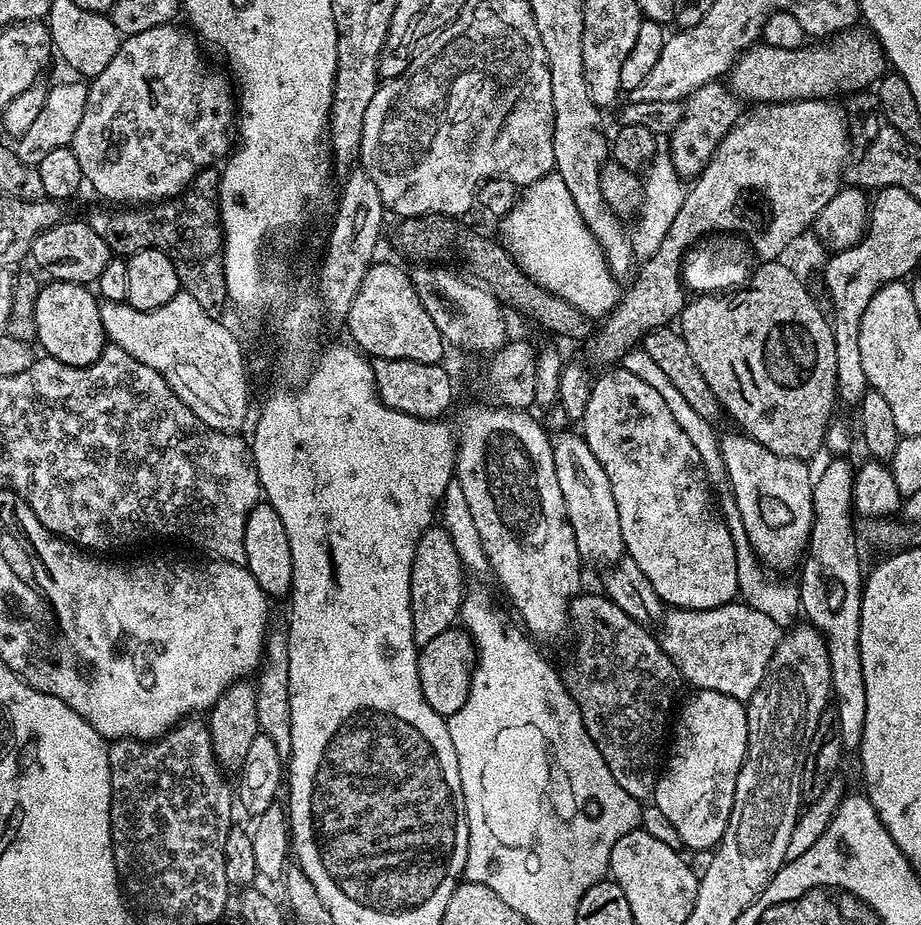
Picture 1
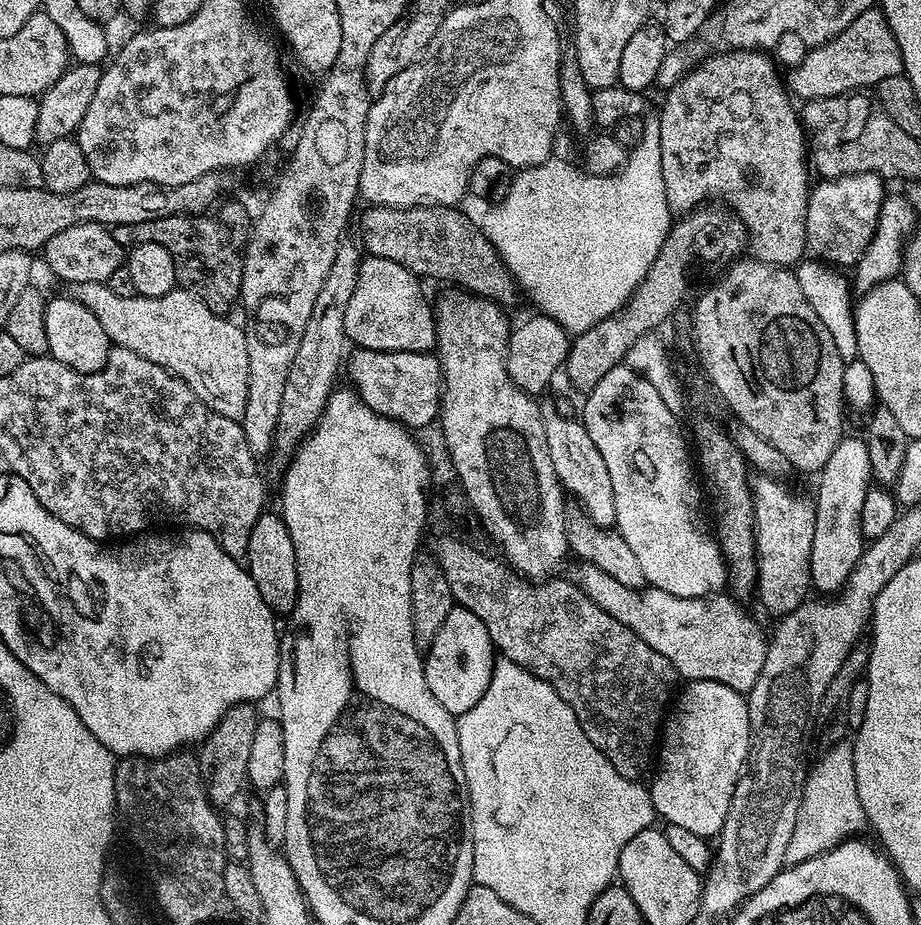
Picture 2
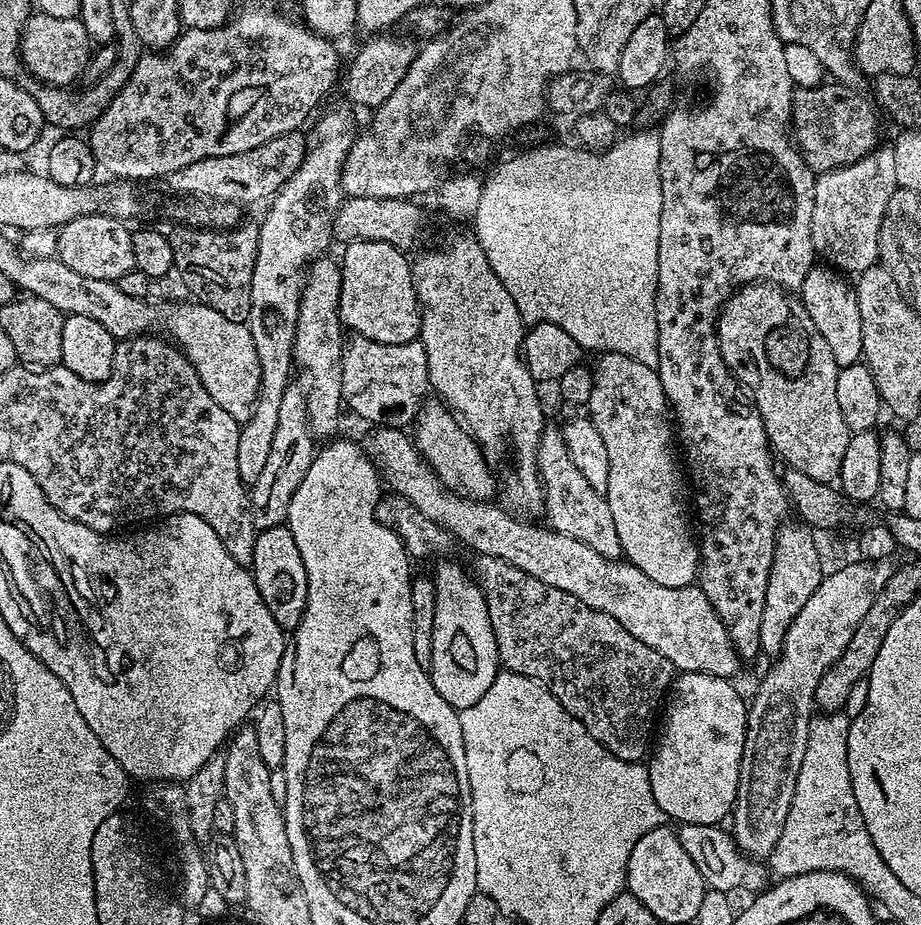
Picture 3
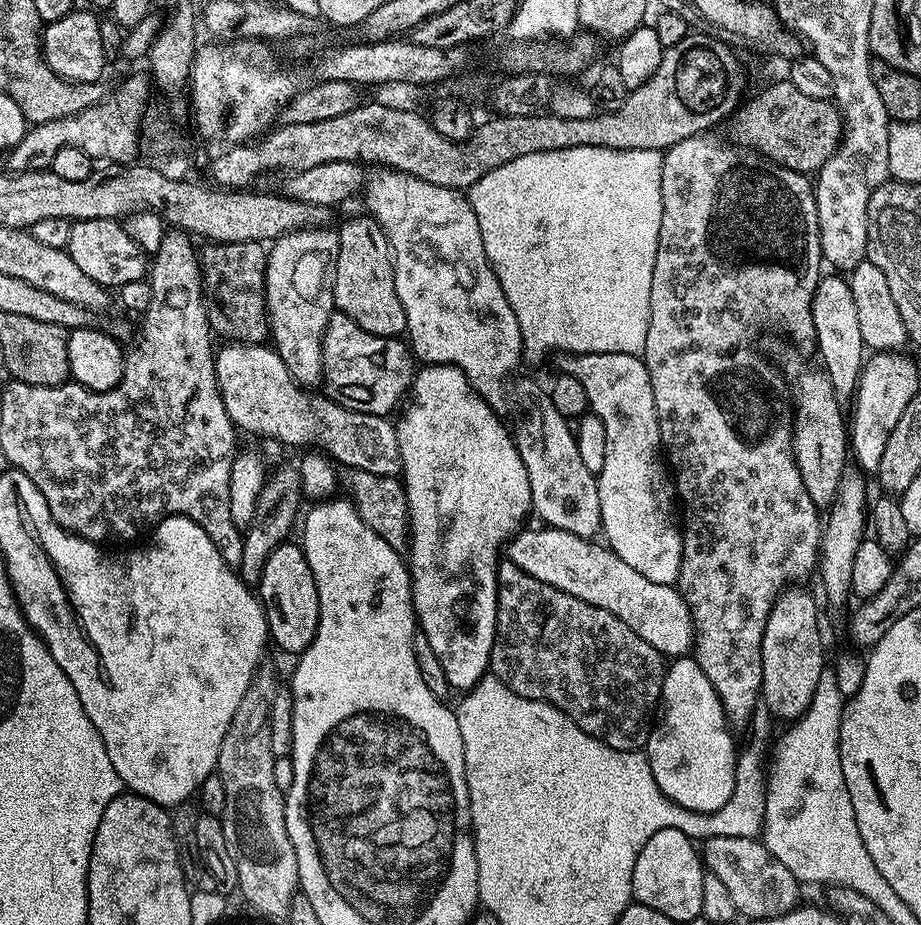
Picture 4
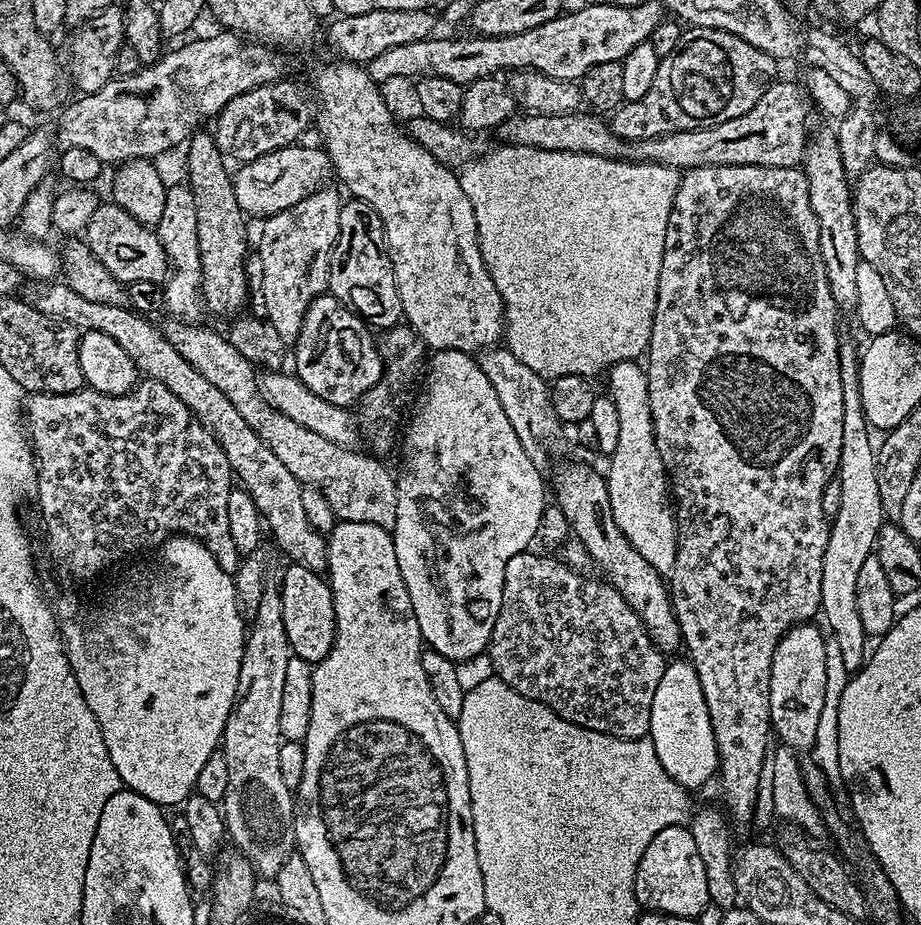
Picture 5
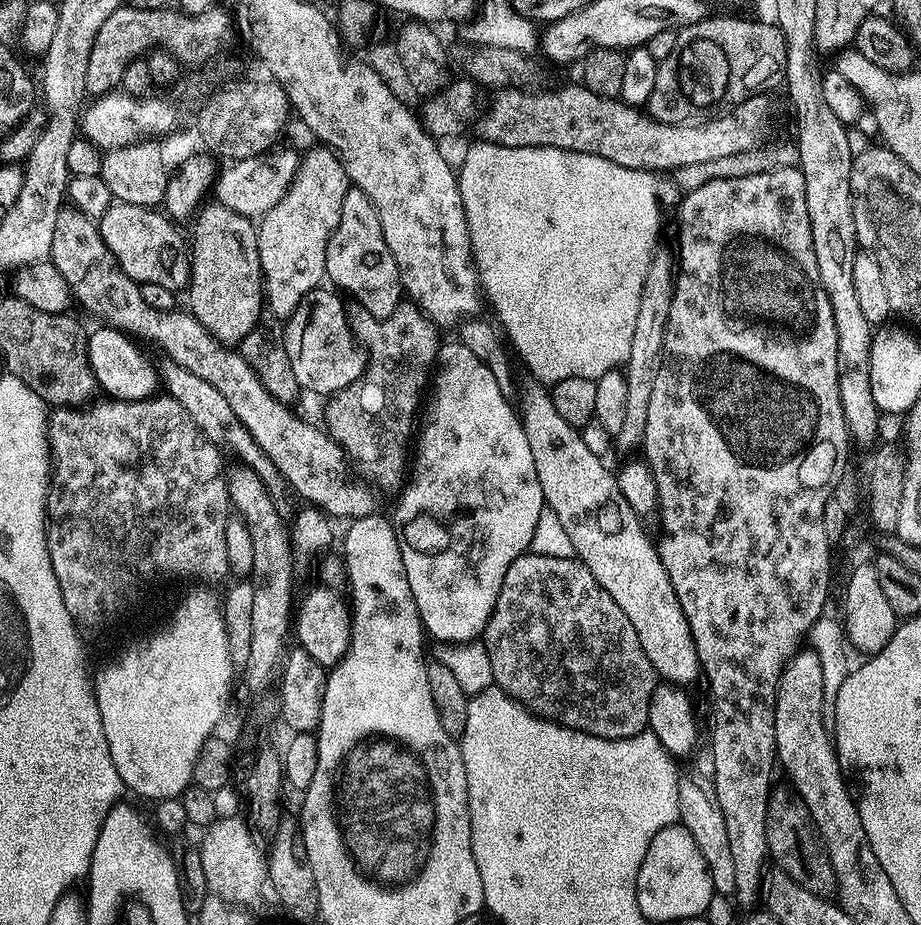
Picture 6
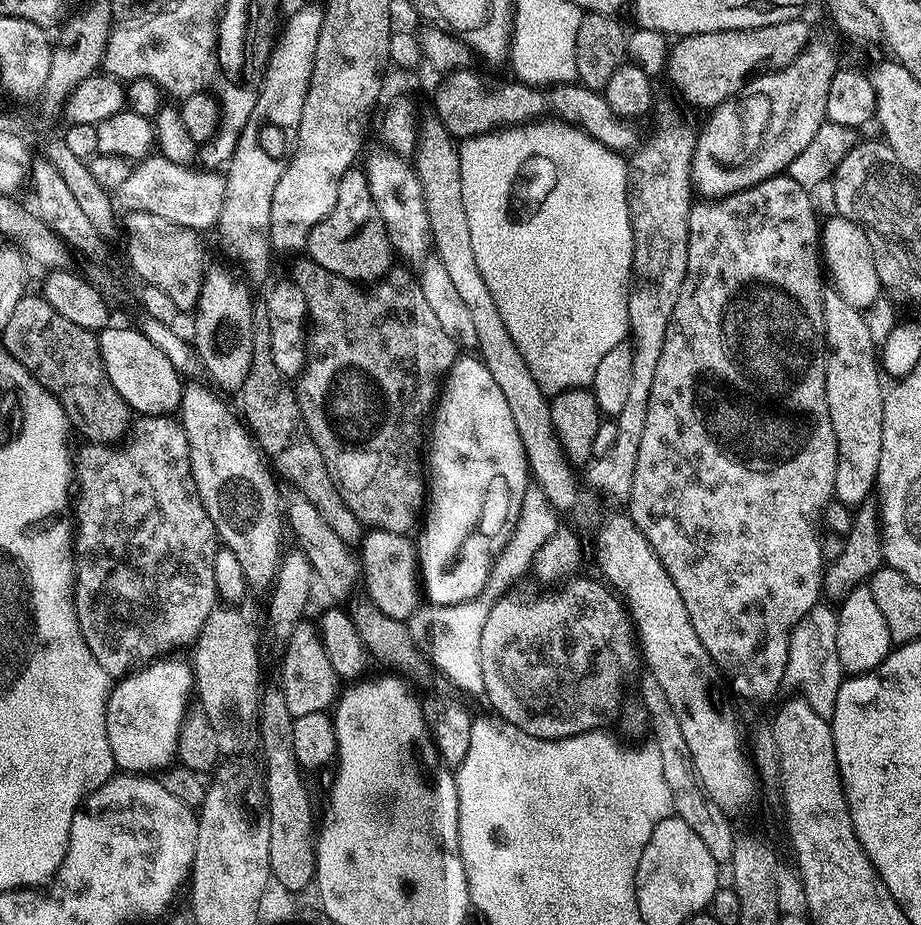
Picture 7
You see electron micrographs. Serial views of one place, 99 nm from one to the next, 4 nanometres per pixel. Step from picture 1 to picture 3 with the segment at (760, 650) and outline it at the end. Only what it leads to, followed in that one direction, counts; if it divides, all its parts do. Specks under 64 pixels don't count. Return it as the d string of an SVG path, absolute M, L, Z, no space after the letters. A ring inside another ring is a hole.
M380 426L375 432L370 447L372 463L383 481L392 486L391 491L414 502L430 522L438 522L438 526L445 528L451 537L461 536L476 556L502 558L502 562L518 566L518 570L530 578L538 578L538 582L546 582L546 586L574 594L578 602L586 602L586 606L610 614L610 618L630 630L638 642L646 642L650 650L658 650L677 673L705 672L735 677L742 658L730 642L722 618L718 618L714 606L710 606L710 600L699 586L658 586L654 578L646 578L646 574L633 564L623 559L602 558L602 554L590 550L590 546L578 542L578 538L555 532L551 526L538 528L535 523L513 516L497 503L473 502L451 492L432 473L407 431Z

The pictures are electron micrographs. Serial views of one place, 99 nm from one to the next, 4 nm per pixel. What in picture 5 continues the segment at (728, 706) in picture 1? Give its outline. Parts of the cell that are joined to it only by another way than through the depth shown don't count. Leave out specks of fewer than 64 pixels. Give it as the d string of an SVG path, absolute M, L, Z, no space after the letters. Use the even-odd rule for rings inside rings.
M681 658L665 663L662 682L658 682L658 690L654 690L654 702L650 705L650 730L648 736L654 742L654 750L658 754L658 762L662 762L662 770L674 778L686 790L700 788L708 779L717 775L720 767L718 746L714 742L714 726L710 726L710 710L706 710L706 694L702 694L702 682L698 682L698 674L692 661Z

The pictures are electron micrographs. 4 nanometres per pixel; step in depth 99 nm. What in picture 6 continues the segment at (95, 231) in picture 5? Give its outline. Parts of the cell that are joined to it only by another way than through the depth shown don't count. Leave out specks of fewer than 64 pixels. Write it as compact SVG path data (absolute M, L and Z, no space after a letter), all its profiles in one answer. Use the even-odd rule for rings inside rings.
M114 202L106 214L99 217L98 227L118 267L137 284L155 282L157 286L166 286L175 293L187 289L192 278L190 248L185 233L183 236L163 211Z

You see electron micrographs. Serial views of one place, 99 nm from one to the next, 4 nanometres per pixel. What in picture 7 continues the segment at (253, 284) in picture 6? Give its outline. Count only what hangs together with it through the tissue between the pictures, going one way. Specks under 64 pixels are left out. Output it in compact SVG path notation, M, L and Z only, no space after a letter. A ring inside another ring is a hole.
M216 264L207 269L202 282L202 294L194 309L196 333L190 336L195 353L203 364L203 371L210 376L224 391L239 393L250 374L250 362L258 343L256 337L256 308L252 305L252 292L228 268Z

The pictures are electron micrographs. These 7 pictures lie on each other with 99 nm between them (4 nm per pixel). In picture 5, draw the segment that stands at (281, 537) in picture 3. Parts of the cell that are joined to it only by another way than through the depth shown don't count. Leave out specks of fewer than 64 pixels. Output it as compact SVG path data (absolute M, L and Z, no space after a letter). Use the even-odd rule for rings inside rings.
M289 563L287 567L284 577L278 581L286 638L290 642L294 656L315 666L318 662L322 662L322 658L326 658L326 654L330 654L336 637L332 587L324 576L314 574L314 570L306 570L306 566Z

